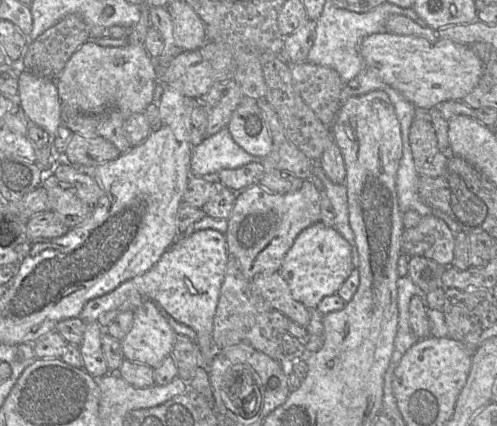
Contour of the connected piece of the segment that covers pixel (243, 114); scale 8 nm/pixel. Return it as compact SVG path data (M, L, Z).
M243 97L227 129L233 140L252 156L264 158L272 150L268 122L256 99Z

